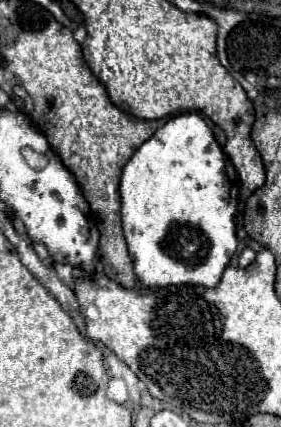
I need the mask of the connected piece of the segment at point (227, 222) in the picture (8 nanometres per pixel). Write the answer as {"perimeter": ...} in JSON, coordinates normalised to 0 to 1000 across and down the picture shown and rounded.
{"perimeter":[[[665,262],[601,276],[445,384],[431,431],[431,529],[452,562],[459,600],[473,604],[480,646],[516,670],[644,670],[708,665],[758,674],[779,665],[801,623],[843,585],[836,496],[851,454],[851,412],[815,370],[779,347],[730,281]]]}

